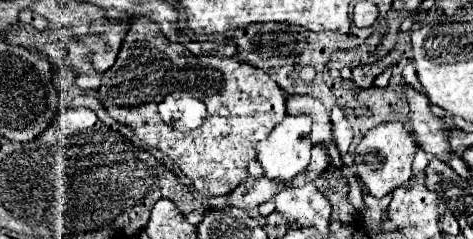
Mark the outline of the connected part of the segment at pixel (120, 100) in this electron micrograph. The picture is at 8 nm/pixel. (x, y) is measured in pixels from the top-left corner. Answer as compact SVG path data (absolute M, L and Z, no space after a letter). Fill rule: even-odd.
M136 20L130 24L130 30L126 34L126 40L118 52L118 58L110 70L104 72L102 84L98 88L98 96L102 106L106 108L108 116L116 122L122 122L132 128L132 132L150 148L160 150L166 154L190 180L198 194L204 196L224 196L232 190L236 190L246 178L248 178L248 162L256 158L256 144L272 132L278 120L284 120L286 116L286 98L282 88L260 68L254 68L250 64L238 62L234 58L218 58L218 56L194 56L186 46L170 42L154 22L150 20ZM140 30L150 30L150 44L146 46L146 40L142 40ZM176 92L202 92L202 102L208 108L206 122L196 130L176 130L166 126L158 116L158 102Z

